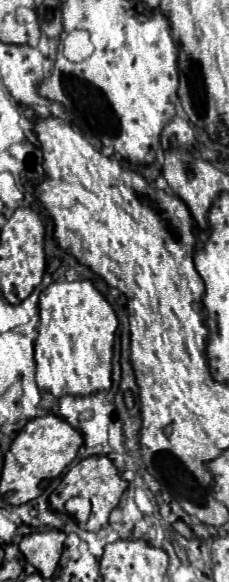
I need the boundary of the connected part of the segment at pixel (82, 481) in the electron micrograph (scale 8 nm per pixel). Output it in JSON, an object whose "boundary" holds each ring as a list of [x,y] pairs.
{"boundary":[[[90,456],[80,460],[78,464],[74,464],[62,478],[62,482],[58,484],[58,488],[54,490],[54,494],[50,496],[50,508],[54,512],[62,512],[64,510],[64,502],[74,498],[74,496],[86,496],[92,502],[92,514],[88,518],[88,522],[82,526],[84,530],[100,530],[106,522],[108,522],[108,514],[118,506],[122,492],[128,488],[128,482],[122,480],[120,472],[116,470],[116,466],[112,464],[110,458],[106,456]]]}

